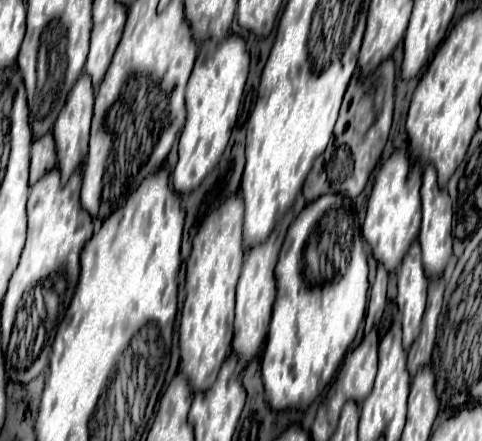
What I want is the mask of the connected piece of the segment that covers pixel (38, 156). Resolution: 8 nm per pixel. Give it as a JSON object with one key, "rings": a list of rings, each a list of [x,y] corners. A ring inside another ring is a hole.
{"rings":[[[46,133],[42,139],[32,143],[32,161],[30,161],[30,185],[34,185],[44,173],[56,167],[56,147],[52,133]]]}

